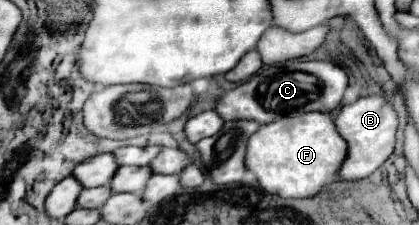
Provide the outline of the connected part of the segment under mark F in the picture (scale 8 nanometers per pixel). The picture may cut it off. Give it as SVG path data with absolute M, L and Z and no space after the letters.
M304 113L302 117L282 117L270 125L262 125L246 149L246 167L256 175L266 193L284 199L316 197L334 179L346 159L346 141L336 133L334 121L326 113Z

